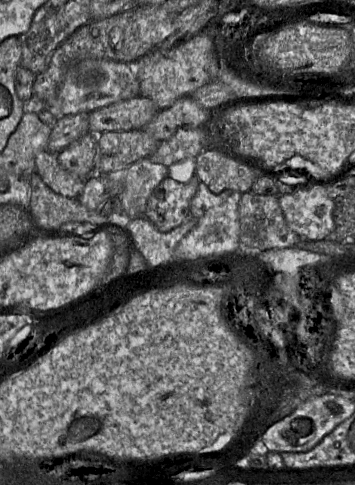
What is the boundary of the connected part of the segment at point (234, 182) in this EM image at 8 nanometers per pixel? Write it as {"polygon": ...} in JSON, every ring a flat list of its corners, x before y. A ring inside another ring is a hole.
{"polygon":[[215,149,202,151,195,161,195,176,215,194,251,191,258,177,249,166]]}

